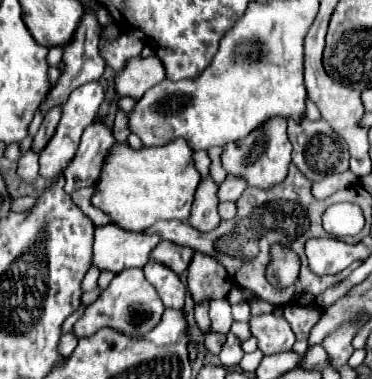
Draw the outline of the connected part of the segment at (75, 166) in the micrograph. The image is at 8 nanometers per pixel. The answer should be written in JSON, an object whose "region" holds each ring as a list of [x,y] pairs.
{"region":[[[91,122],[85,128],[79,150],[75,158],[71,160],[69,168],[65,170],[65,192],[67,194],[71,194],[77,188],[95,184],[95,180],[99,178],[101,166],[103,166],[103,158],[107,156],[113,142],[115,138],[107,124]]]}

